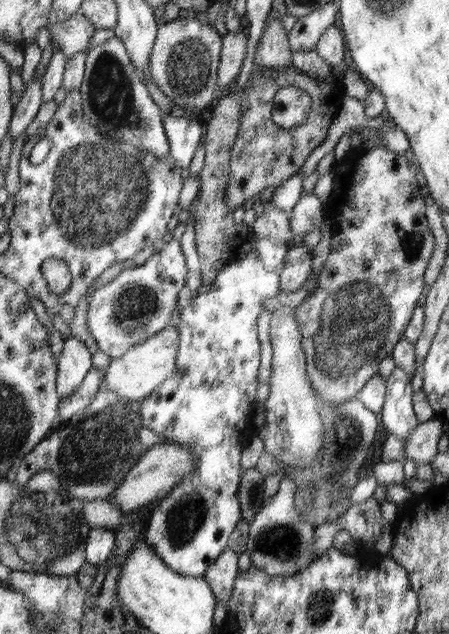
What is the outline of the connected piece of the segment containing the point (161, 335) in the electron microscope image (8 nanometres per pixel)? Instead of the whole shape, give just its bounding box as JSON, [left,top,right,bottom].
[101,328,180,402]

